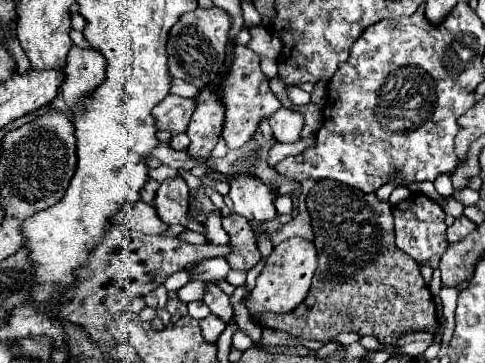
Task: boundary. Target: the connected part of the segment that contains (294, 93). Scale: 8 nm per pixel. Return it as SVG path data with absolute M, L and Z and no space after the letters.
M286 86L286 92L294 104L308 104L310 102L310 94L304 92L300 86Z

